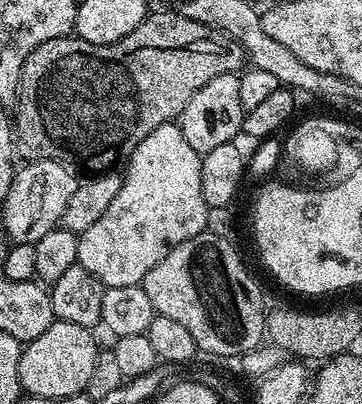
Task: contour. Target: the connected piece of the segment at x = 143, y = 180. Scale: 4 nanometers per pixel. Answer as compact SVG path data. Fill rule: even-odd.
M171 122L156 126L136 150L132 150L125 161L126 172L121 173L122 185L112 198L108 210L104 210L103 216L93 226L88 226L78 236L78 262L88 270L106 288L112 286L141 285L142 280L156 266L156 262L164 259L180 242L188 242L188 238L198 236L206 231L207 206L204 202L204 194L200 194L200 166L202 156L184 138L181 127Z

